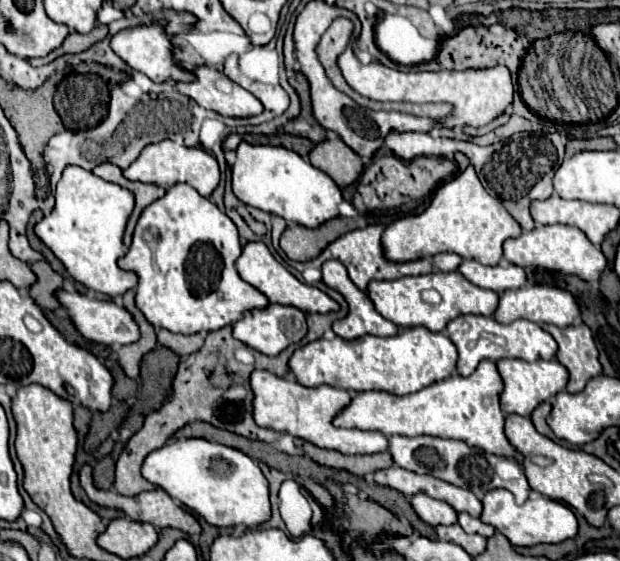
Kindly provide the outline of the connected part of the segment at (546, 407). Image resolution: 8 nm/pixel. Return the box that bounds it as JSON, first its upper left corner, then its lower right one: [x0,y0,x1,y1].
[530,401,570,447]

